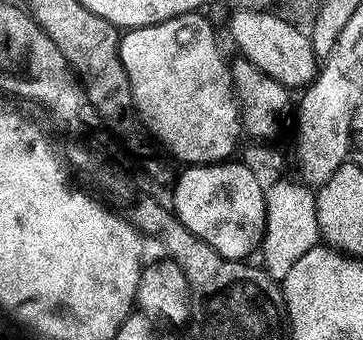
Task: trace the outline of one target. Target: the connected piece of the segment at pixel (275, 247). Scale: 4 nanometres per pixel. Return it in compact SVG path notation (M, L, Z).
M269 169L260 170L259 176L262 182L268 183L264 186L265 191L265 235L261 238L259 246L260 264L266 273L274 279L284 279L287 271L291 271L291 267L295 267L295 263L303 255L307 255L307 251L311 251L319 243L319 234L317 232L317 198L314 190L309 188L300 180L288 181L287 178L281 177L278 181L273 181L273 173Z

